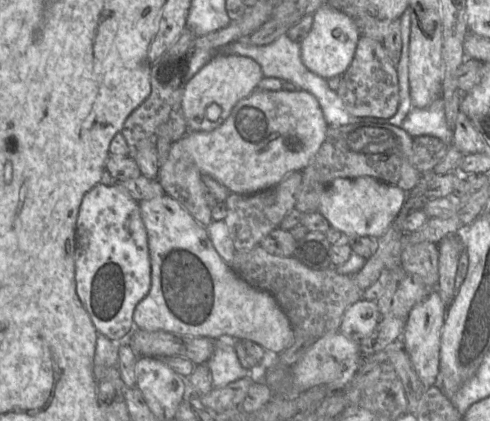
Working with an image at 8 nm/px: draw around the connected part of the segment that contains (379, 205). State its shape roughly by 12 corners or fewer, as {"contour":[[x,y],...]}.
{"contour":[[373,177],[337,178],[318,212],[349,237],[379,238],[407,192]]}

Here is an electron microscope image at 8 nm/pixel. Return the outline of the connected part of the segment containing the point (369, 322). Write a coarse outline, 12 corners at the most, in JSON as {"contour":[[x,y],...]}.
{"contour":[[376,301],[347,308],[339,331],[361,341],[381,318]]}

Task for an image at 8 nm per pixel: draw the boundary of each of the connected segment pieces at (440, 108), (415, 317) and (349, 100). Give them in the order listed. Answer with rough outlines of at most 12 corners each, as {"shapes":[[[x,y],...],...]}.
{"shapes":[[[442,97],[412,107],[400,127],[413,138],[452,145]],[[436,289],[411,309],[401,338],[425,388],[439,371],[447,306]],[[360,36],[336,92],[353,116],[390,118],[397,70]]]}

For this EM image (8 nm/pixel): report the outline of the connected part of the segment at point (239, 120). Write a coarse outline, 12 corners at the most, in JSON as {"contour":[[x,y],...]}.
{"contour":[[256,89],[181,143],[255,194],[301,172],[327,128],[308,91]]}

